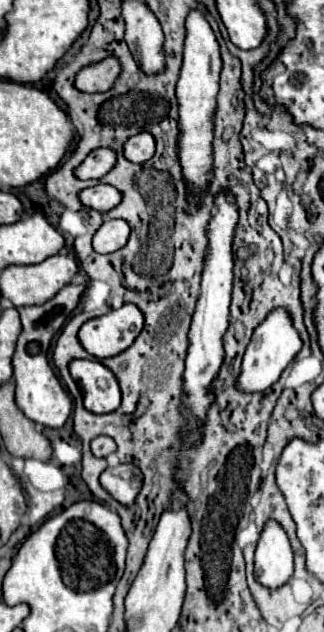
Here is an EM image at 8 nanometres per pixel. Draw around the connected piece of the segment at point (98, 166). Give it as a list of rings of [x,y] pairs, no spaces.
[[[95,149],[89,153],[89,157],[75,169],[75,175],[79,179],[103,179],[117,163],[115,149]]]

